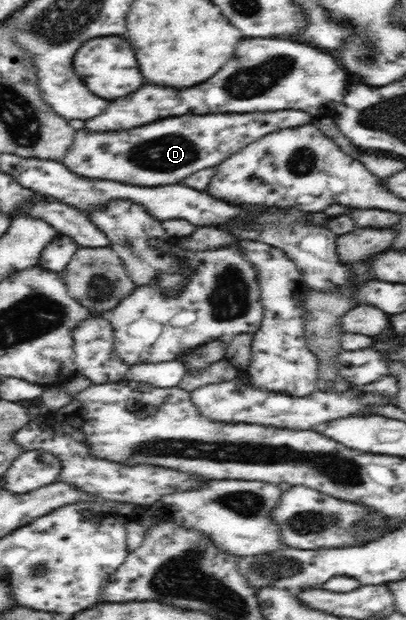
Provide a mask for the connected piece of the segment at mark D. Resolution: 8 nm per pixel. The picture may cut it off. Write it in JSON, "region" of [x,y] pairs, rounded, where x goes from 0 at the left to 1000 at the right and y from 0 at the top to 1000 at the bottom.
{"region":[[[709,176],[680,182],[596,182],[596,185],[453,185],[401,190],[320,210],[232,215],[192,210],[155,265],[177,279],[222,290],[266,290],[345,302],[441,297],[498,273],[527,271],[606,234],[692,208],[734,206],[768,198],[754,179]]]}

